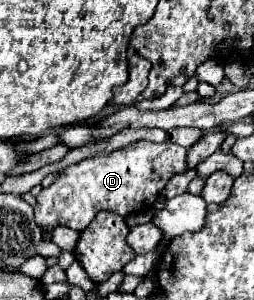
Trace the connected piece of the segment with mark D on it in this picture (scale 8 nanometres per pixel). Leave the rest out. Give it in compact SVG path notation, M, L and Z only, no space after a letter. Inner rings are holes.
M140 140L114 152L84 158L82 162L64 168L58 180L52 186L42 188L36 196L36 224L42 232L52 232L56 226L68 226L82 232L82 228L86 228L100 210L112 210L120 216L128 216L138 210L152 210L168 180L184 170L186 148L174 142L154 144ZM62 190L68 190L68 194L62 196Z

